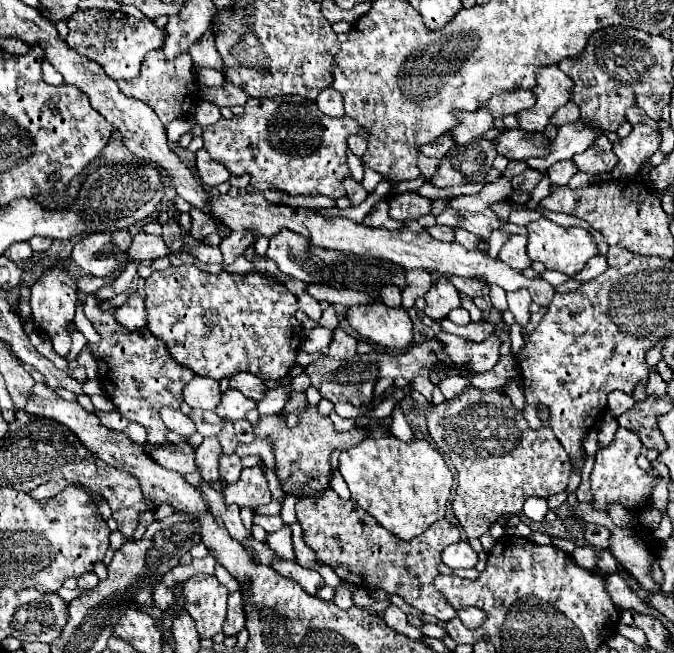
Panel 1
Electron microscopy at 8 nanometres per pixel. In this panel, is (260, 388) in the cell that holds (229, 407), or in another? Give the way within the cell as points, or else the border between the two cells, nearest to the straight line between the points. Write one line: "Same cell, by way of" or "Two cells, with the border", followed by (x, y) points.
Two cells, with the border (229, 389), (240, 391), (244, 396), (247, 396), (248, 398), (255, 400), (257, 403)

